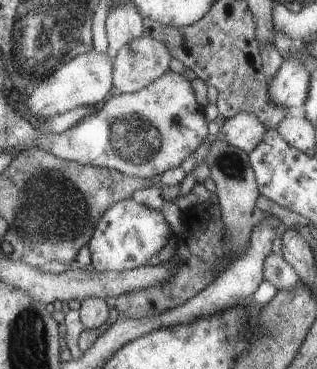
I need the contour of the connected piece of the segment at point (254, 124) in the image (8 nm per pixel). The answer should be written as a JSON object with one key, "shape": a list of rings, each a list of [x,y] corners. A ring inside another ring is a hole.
{"shape":[[[240,112],[226,119],[219,132],[225,144],[248,154],[260,143],[265,130],[261,122],[251,113]]]}

